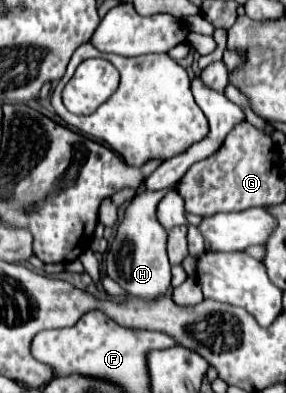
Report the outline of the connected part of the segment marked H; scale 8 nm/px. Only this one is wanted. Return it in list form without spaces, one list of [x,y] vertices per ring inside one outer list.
[[[165,190],[159,192],[139,192],[129,202],[123,220],[119,222],[111,246],[107,250],[107,276],[113,278],[125,292],[137,298],[157,298],[165,294],[171,286],[171,266],[167,260],[167,232],[157,220],[157,204],[165,196]]]

